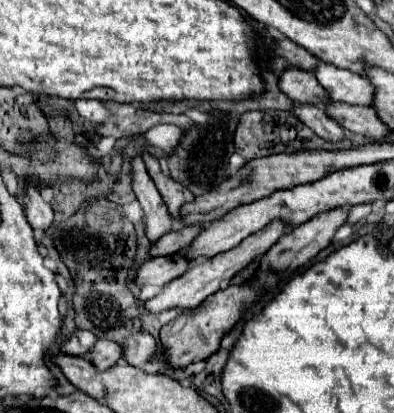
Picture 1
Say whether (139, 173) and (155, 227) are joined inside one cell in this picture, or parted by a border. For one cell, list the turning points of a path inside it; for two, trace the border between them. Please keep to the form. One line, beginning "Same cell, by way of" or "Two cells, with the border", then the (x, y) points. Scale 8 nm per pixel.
Same cell, by way of (153, 203)

